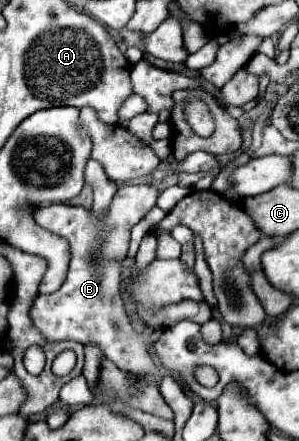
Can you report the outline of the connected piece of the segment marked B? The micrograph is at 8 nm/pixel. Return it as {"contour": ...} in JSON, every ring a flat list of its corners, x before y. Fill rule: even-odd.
{"contour":[[123,184,103,218,95,218,89,208,69,204,39,206,35,210,35,222,65,238,71,246,71,262,63,286,51,294,37,294,29,310,35,328,47,342,77,340,81,344,95,344,103,350,105,358,115,362,121,370,139,376,143,384,161,380,147,352,159,336,137,334,133,330,121,298,121,264,127,258,131,228,155,206,157,196,159,190,155,186]]}

